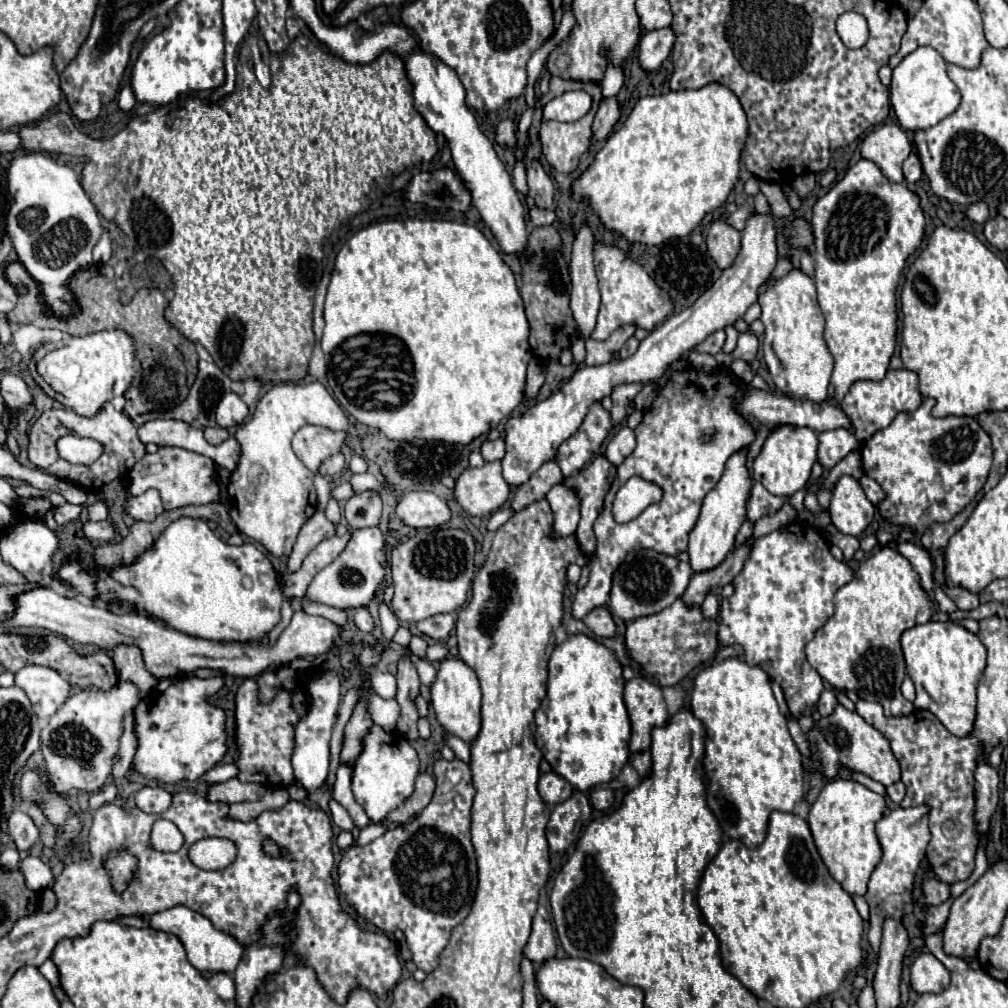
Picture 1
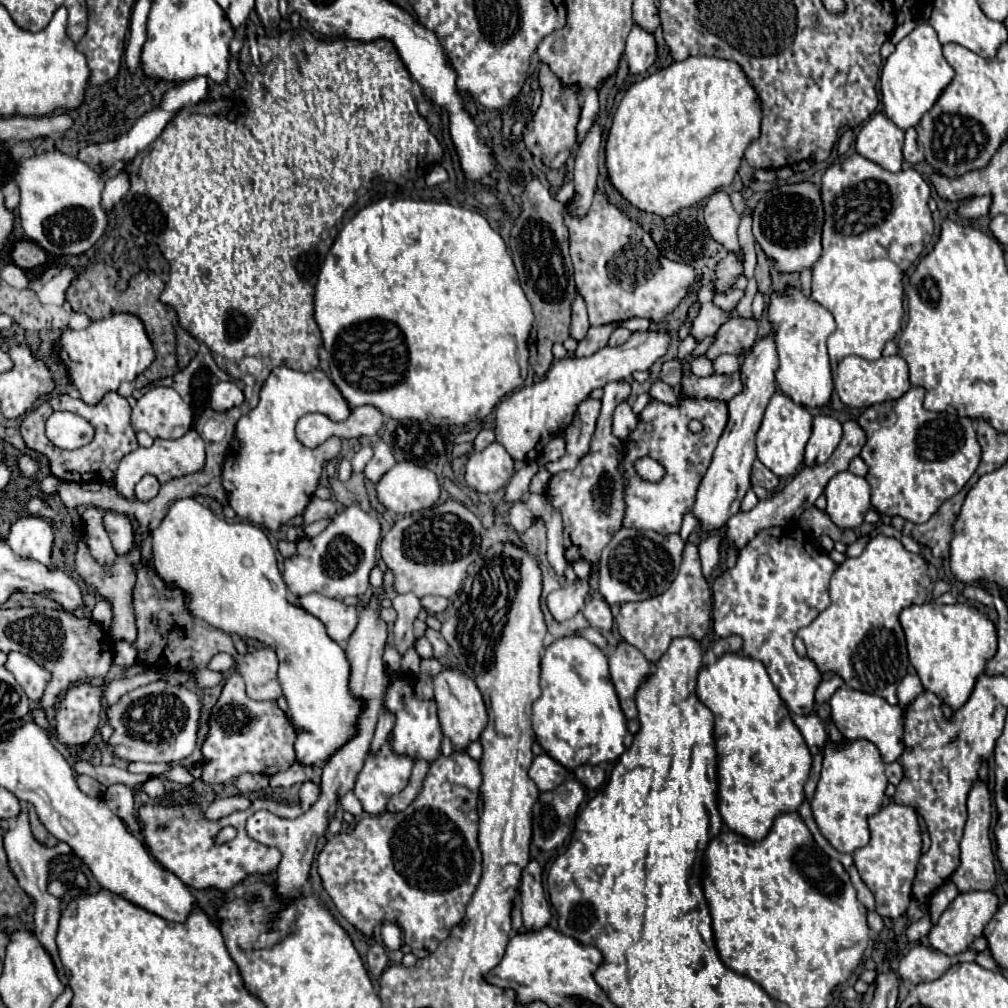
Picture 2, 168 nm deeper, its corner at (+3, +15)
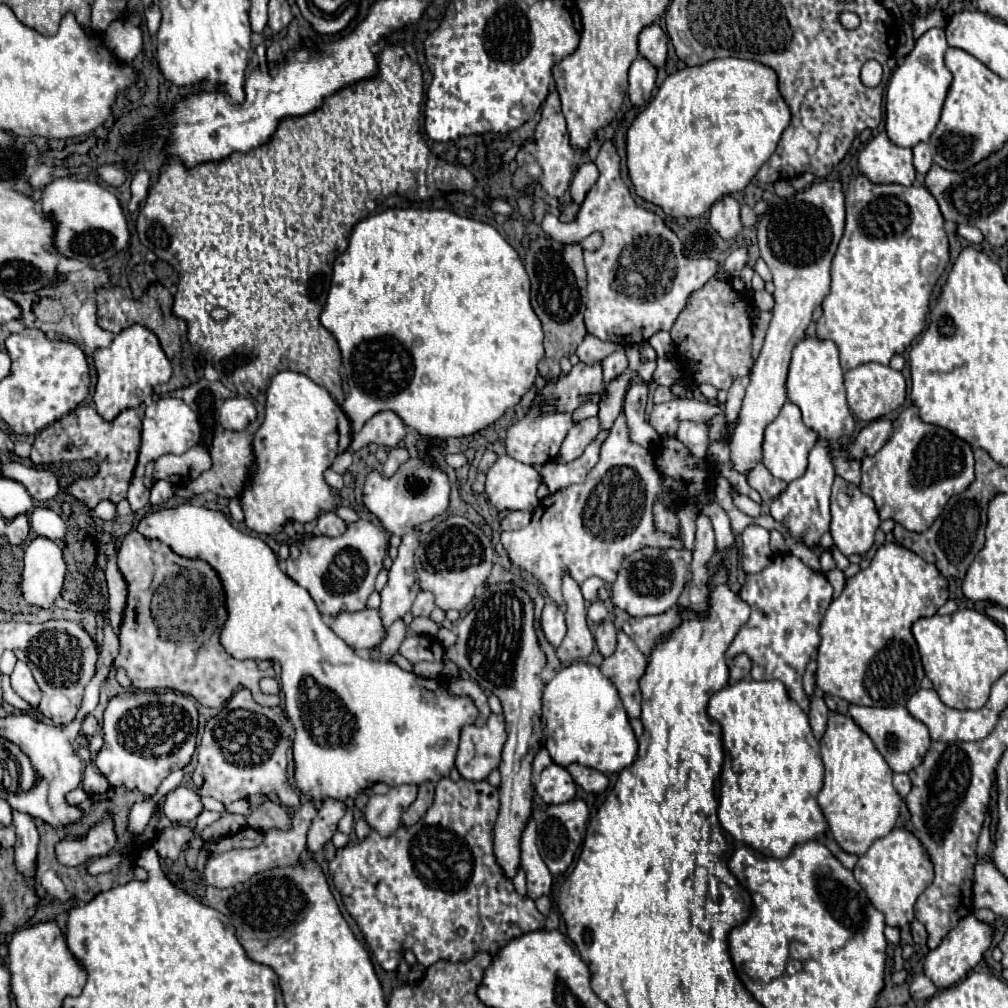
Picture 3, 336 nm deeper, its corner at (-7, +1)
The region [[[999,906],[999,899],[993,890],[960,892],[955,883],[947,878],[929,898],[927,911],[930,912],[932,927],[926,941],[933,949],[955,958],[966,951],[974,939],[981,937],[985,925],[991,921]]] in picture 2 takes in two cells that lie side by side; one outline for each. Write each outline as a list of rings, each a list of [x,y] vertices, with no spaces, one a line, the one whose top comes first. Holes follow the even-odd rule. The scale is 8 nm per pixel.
[[[947,878],[947,881],[943,883],[940,887],[933,891],[929,898],[929,904],[927,911],[930,912],[930,920],[932,926],[934,926],[941,917],[941,914],[945,912],[945,909],[949,907],[953,899],[959,895],[960,891],[955,886],[955,883]]]
[[[993,890],[960,892],[931,927],[926,941],[933,949],[955,958],[966,951],[974,939],[981,937],[985,925],[991,921],[999,906],[999,899]]]

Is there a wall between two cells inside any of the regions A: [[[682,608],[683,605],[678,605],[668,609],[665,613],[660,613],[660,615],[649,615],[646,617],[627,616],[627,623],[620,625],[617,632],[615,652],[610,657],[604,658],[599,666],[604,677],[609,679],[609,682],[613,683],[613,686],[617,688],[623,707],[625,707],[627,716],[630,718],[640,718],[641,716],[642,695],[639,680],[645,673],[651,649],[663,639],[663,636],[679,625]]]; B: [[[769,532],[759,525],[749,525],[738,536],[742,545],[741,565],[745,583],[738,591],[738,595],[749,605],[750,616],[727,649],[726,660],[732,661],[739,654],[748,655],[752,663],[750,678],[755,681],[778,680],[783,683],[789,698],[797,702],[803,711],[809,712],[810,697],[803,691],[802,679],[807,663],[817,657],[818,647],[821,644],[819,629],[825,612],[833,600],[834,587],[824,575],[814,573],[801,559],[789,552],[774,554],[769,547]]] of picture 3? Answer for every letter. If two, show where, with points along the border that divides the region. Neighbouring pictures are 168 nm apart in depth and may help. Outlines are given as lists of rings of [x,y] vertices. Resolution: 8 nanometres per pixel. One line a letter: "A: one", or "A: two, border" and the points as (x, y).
A: two, border (620, 627), (632, 642), (647, 656)
B: two, border (774, 554), (770, 562), (761, 570), (744, 575)

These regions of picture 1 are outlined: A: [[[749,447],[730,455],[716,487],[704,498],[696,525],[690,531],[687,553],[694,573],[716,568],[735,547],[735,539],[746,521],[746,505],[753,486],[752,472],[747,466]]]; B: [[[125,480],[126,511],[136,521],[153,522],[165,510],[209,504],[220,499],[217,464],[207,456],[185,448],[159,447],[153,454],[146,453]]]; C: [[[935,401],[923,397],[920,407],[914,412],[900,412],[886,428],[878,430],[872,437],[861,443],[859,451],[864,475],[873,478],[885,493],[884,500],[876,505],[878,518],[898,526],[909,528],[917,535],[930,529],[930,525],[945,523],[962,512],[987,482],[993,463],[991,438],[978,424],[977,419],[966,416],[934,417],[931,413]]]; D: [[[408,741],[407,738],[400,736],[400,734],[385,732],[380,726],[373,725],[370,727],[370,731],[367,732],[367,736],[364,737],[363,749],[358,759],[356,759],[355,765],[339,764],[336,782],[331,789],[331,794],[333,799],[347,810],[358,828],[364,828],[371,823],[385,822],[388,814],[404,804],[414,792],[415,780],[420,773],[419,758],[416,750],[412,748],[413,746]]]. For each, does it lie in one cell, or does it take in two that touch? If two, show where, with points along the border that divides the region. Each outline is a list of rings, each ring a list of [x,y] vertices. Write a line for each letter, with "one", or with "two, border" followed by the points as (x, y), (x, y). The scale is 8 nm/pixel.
A: one
B: two, border (127, 499), (130, 496), (139, 495), (150, 488), (154, 488), (165, 509)
C: one
D: two, border (352, 766), (350, 771), (352, 795), (371, 822)

